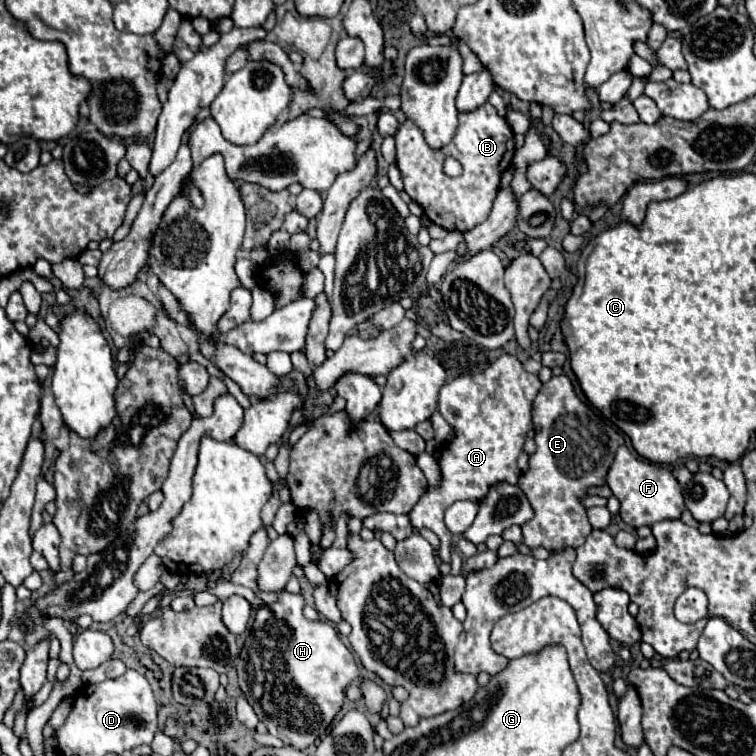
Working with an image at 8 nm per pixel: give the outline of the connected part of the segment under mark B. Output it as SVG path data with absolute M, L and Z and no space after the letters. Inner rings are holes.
M483 103L473 111L459 113L455 137L441 149L427 145L423 131L411 119L399 127L395 143L397 167L401 171L407 195L423 207L431 223L447 231L469 231L487 219L501 183L501 175L511 167L515 153L513 131L507 119L501 117L491 103ZM447 157L453 157L463 165L463 173L459 177L449 177L443 173L443 161Z

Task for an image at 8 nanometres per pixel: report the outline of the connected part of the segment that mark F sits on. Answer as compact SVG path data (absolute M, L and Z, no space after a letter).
M625 445L617 449L615 461L611 463L605 481L621 503L621 509L619 509L621 519L635 529L641 525L653 527L657 521L663 521L663 519L679 519L685 509L681 487L677 479L671 475L671 471L667 467L657 467L649 461L637 459Z

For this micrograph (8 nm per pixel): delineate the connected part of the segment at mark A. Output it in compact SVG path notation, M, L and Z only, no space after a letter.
M501 355L483 373L461 375L455 381L443 385L439 393L439 413L455 429L455 439L441 451L439 457L439 489L429 487L409 513L413 527L427 527L441 539L439 555L443 561L451 561L449 547L453 543L453 535L445 529L443 523L445 509L459 499L479 503L495 483L517 483L521 475L517 457L523 451L525 435L531 427L531 401L539 389L539 377L527 373L513 355Z

